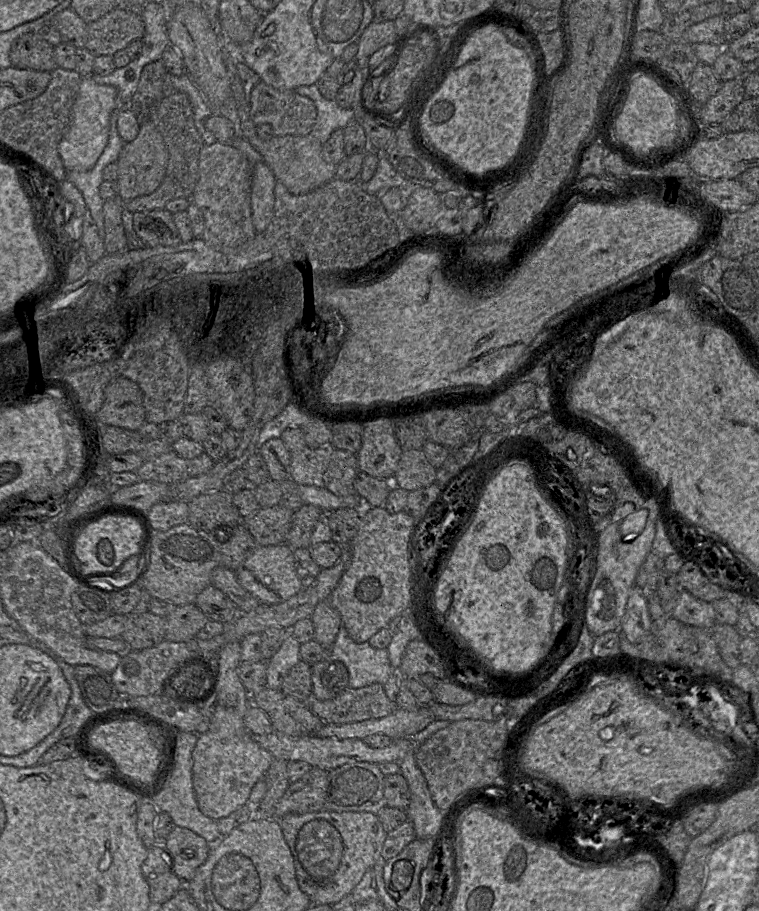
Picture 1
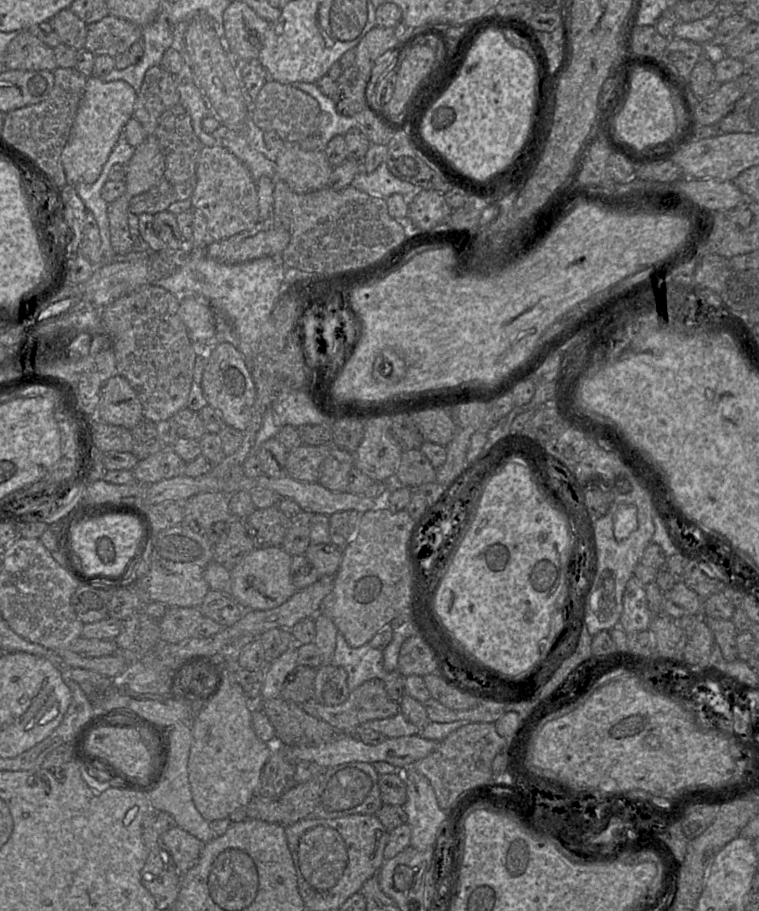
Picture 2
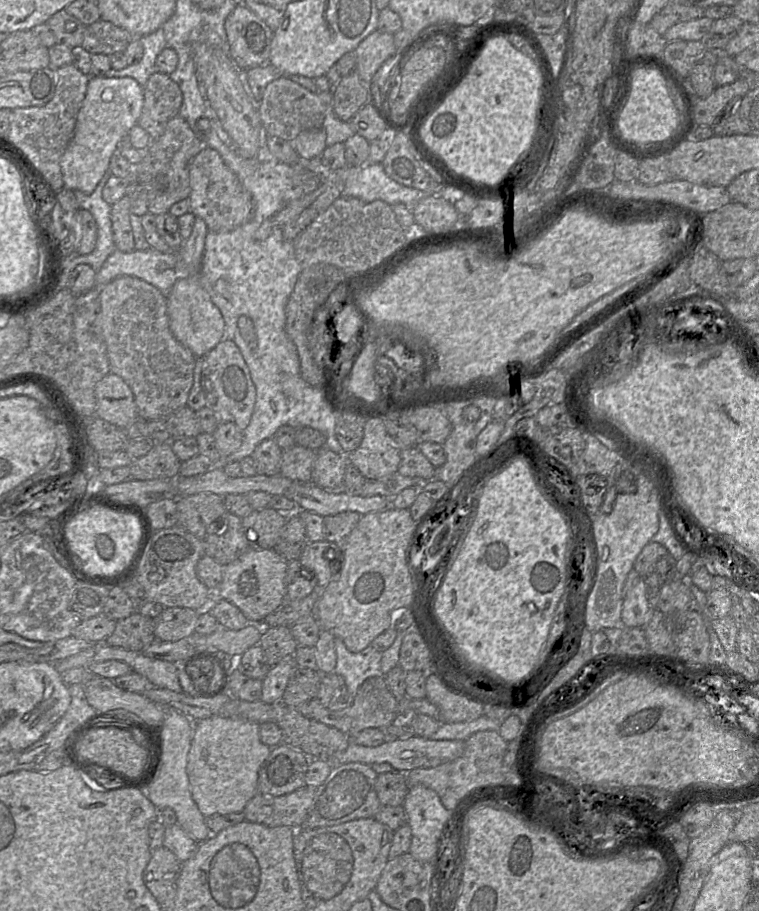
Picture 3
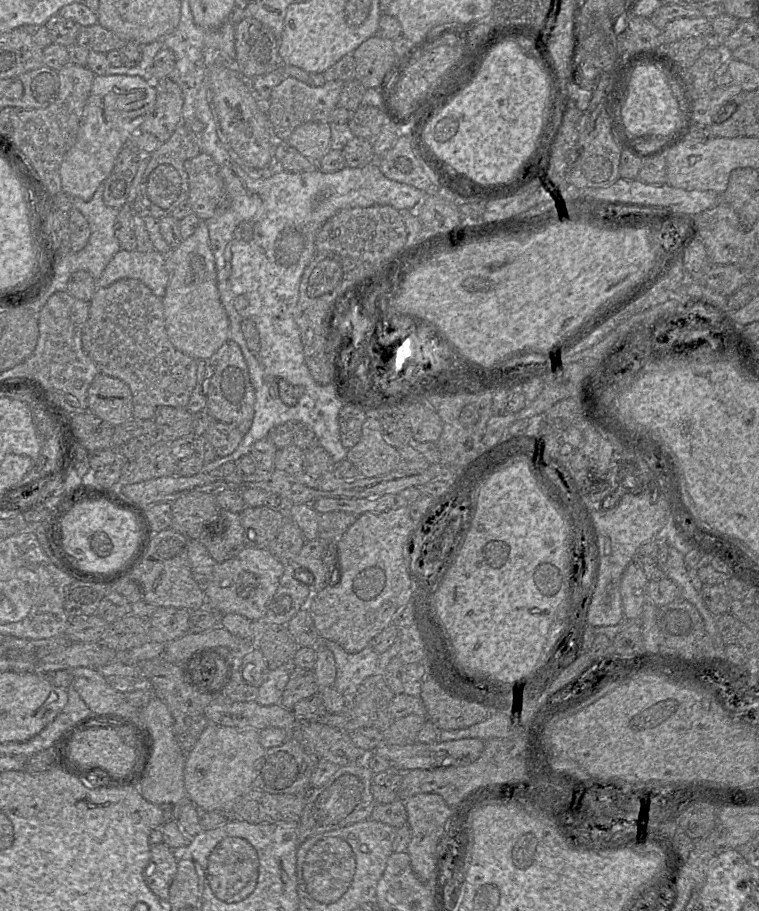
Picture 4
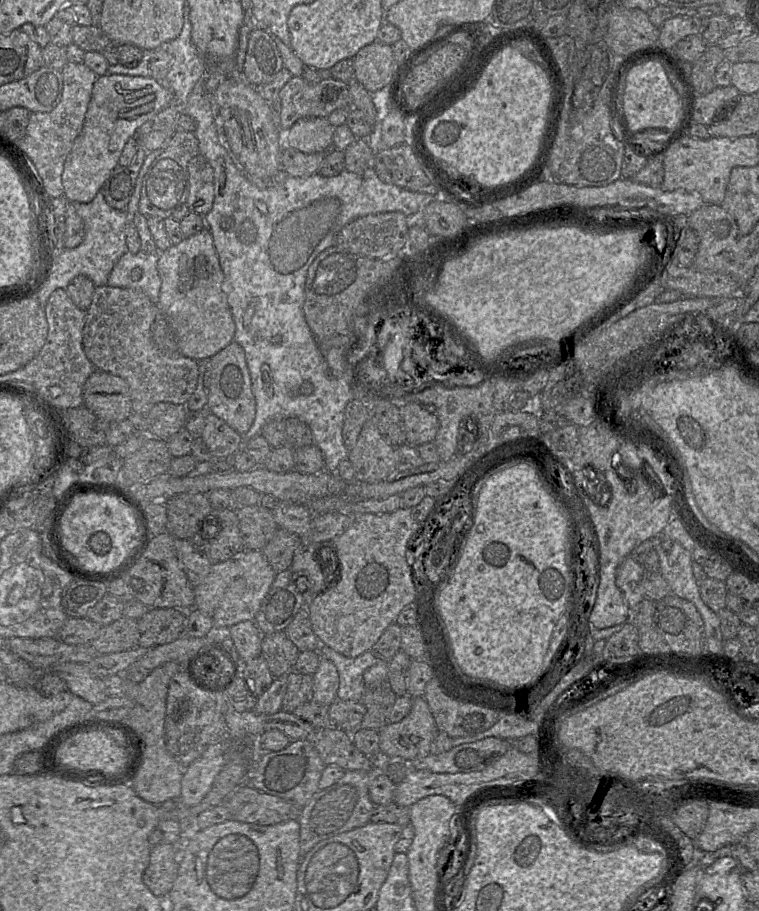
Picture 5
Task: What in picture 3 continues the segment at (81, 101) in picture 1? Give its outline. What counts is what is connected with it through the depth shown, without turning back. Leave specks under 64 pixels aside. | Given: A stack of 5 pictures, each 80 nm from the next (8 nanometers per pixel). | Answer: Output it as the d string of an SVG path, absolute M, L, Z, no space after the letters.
M90 76L85 98L81 104L81 108L80 108L78 115L77 115L77 120L76 120L76 124L75 124L72 138L71 138L64 154L62 155L62 157L60 159L60 167L61 167L61 172L62 172L65 188L70 189L72 191L79 190L85 194L91 194L95 190L99 181L102 179L102 177L106 173L107 169L109 168L109 164L110 164L112 157L116 153L119 153L120 142L122 142L125 139L127 142L127 135L128 135L129 131L131 130L132 127L134 127L136 124L138 124L138 119L141 115L142 108L143 108L143 102L144 102L143 87L135 79L133 79L131 77L112 77L112 78L109 78L106 76Z

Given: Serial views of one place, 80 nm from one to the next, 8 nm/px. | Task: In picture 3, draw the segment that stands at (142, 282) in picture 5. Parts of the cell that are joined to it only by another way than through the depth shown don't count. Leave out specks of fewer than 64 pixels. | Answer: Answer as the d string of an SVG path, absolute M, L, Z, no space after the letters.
M150 248L144 251L134 250L129 253L116 249L96 273L95 287L103 287L120 276L133 276L144 280L156 287L167 298L175 282L178 279L188 277L189 275L188 268L178 256L177 251L162 253Z

